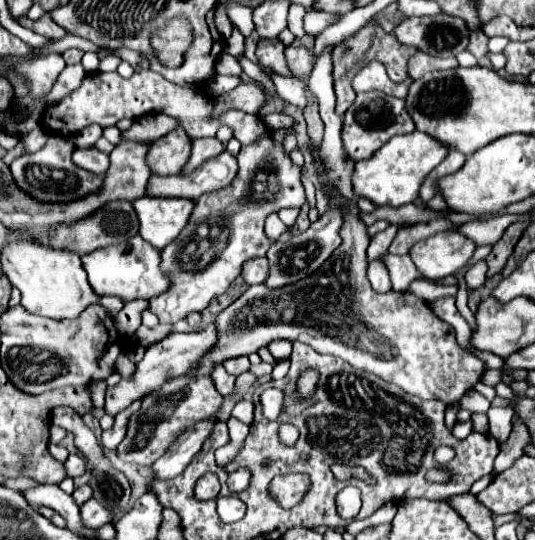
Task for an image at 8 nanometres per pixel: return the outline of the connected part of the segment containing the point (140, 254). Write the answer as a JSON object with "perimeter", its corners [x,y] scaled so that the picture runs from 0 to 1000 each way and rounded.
{"perimeter":[[[262,435],[247,439],[232,454],[206,454],[153,472],[164,520],[183,546],[217,546],[228,557],[288,554],[318,535],[318,513],[299,498],[299,465],[273,450]]]}

